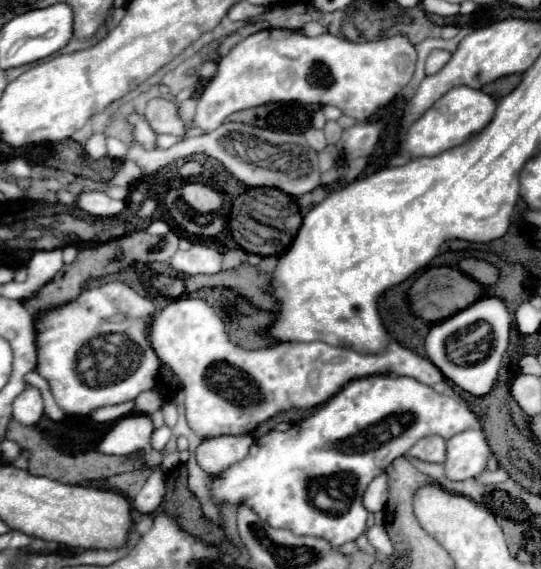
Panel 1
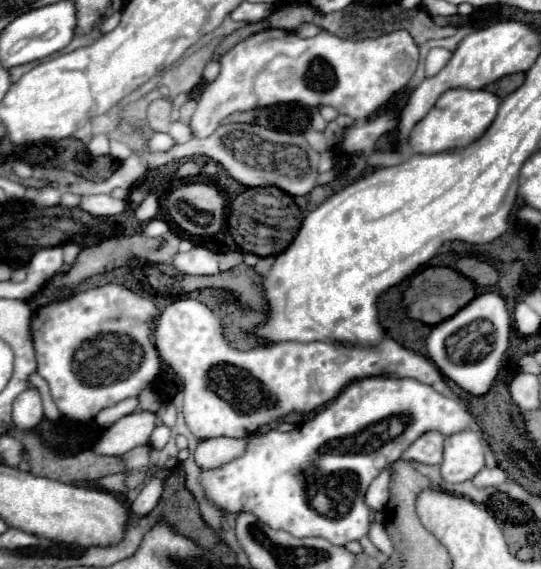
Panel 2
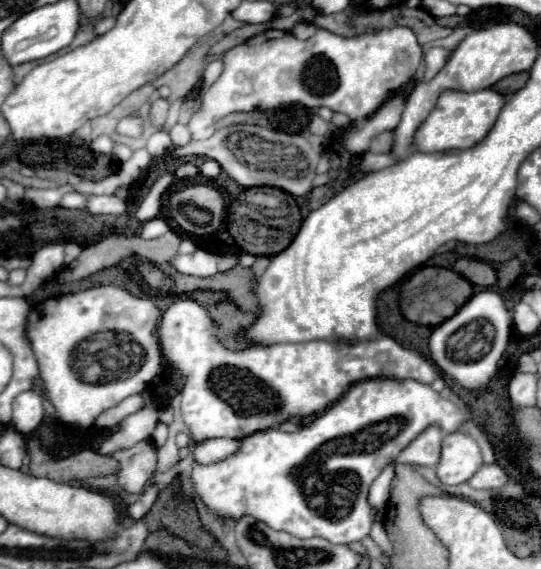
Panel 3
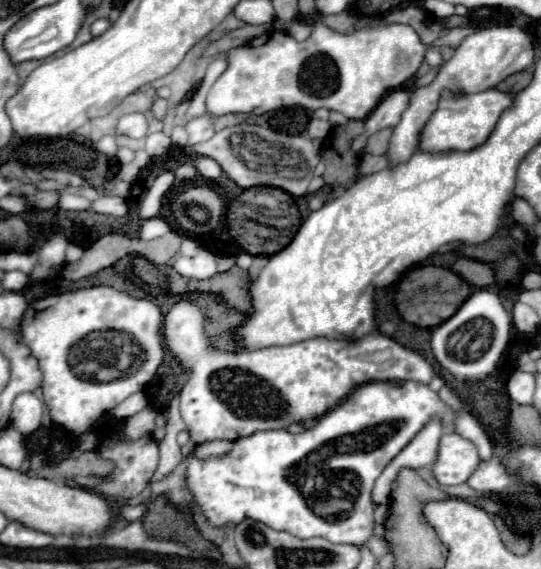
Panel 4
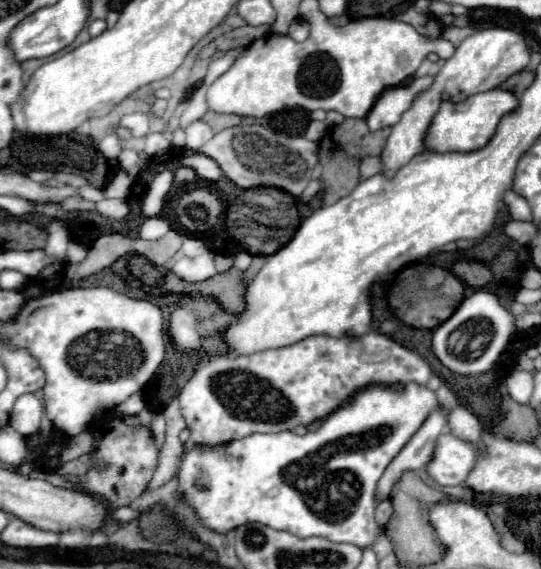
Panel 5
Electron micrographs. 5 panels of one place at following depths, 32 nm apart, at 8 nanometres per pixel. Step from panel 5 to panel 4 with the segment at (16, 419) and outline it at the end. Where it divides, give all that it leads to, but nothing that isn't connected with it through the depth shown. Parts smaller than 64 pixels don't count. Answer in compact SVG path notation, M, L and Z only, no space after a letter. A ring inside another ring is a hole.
M24 392L14 400L10 426L14 430L18 430L20 434L28 436L38 430L42 416L44 416L44 402L40 398L36 398L36 394Z

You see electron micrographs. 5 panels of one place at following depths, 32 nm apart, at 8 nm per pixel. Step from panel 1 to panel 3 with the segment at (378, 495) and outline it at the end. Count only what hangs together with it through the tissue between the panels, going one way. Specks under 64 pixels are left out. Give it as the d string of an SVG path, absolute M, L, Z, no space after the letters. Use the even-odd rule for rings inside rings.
M390 464L382 470L382 474L372 482L370 486L370 492L368 492L368 502L374 510L380 510L388 504L388 498L390 498L390 482L394 478L394 466L396 464Z

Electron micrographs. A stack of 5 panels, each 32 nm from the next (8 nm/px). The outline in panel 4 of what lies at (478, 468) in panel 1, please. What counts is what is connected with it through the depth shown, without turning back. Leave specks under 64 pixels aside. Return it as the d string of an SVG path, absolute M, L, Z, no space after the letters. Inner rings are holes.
M452 432L444 434L440 440L438 460L432 466L436 480L444 486L454 486L466 482L478 468L480 456L472 440Z

